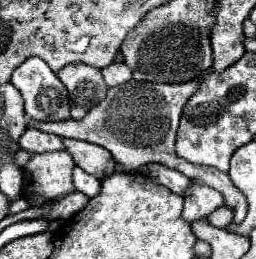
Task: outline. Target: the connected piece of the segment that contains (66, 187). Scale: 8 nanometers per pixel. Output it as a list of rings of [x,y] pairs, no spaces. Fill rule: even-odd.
[[[66,150],[34,154],[24,168],[26,170],[24,194],[32,198],[44,198],[50,202],[76,192],[72,182],[74,168],[76,162],[72,154]]]

